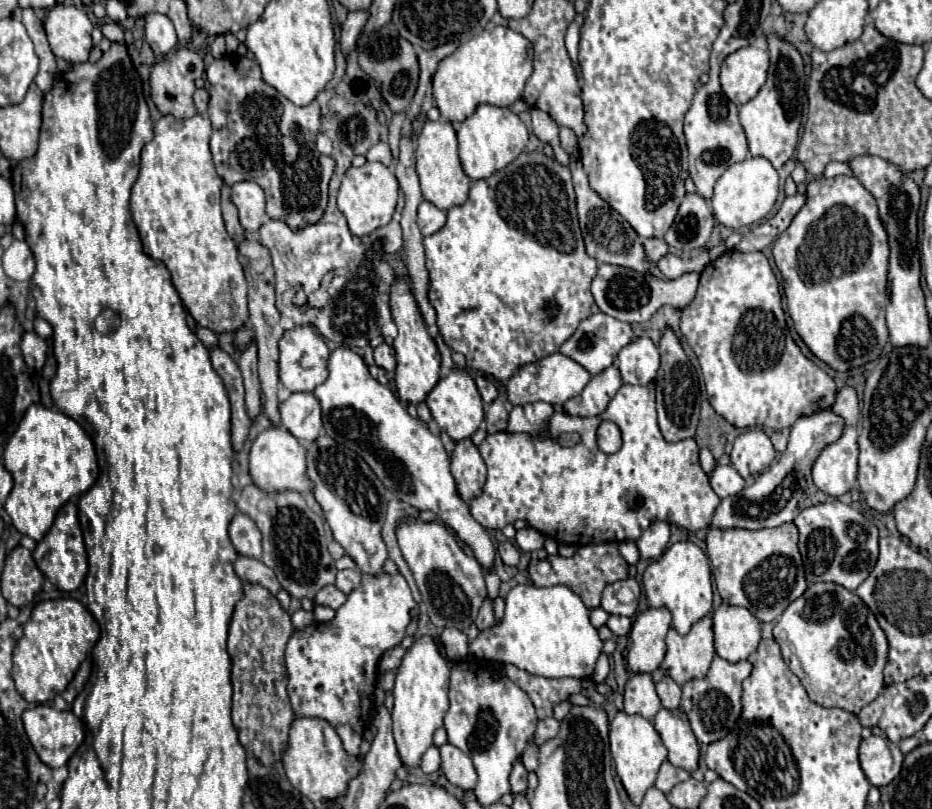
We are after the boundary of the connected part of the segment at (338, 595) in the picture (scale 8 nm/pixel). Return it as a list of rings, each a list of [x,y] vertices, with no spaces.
[[[326,585],[324,589],[320,589],[320,593],[316,595],[316,601],[318,605],[326,605],[326,607],[332,607],[332,609],[338,609],[342,603],[346,601],[346,595],[336,589],[334,585]]]

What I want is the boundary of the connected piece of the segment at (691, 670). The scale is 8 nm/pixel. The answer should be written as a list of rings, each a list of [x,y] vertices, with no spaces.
[[[708,615],[702,617],[686,635],[680,635],[674,627],[670,627],[666,645],[668,653],[660,665],[664,675],[672,677],[678,685],[704,677],[712,663],[712,657],[716,655],[712,619]]]

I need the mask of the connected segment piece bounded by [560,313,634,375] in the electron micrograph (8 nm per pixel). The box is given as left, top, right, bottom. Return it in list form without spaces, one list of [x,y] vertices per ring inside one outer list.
[[[596,313],[596,315],[590,315],[588,319],[584,319],[578,325],[574,335],[560,347],[560,353],[572,357],[584,369],[588,369],[588,373],[596,375],[596,373],[600,373],[602,369],[606,369],[606,367],[610,367],[614,363],[620,349],[626,347],[632,341],[632,337],[634,337],[634,331],[632,331],[630,323],[616,321],[614,317],[608,317],[606,313]]]

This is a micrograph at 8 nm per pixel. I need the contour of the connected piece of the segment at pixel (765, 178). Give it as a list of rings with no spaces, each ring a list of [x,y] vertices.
[[[748,155],[744,161],[730,165],[716,181],[714,195],[710,199],[714,219],[720,225],[736,229],[736,231],[742,227],[748,227],[748,225],[764,219],[772,211],[772,207],[778,199],[778,189],[780,189],[778,187],[778,173],[772,167],[772,163],[764,161],[764,157],[750,157]]]

